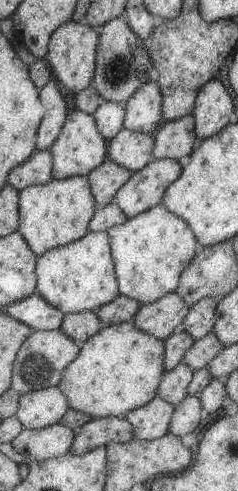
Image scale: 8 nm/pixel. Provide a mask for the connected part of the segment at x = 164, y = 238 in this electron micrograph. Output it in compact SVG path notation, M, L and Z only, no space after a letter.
M162 204L152 206L120 225L110 226L109 237L118 294L149 304L172 293L181 272L198 251L199 244L191 229Z

